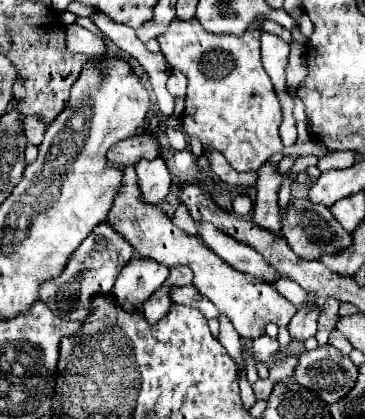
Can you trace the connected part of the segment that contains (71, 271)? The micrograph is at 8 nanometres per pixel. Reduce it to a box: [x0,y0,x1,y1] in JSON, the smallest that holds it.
[40,222,134,320]

